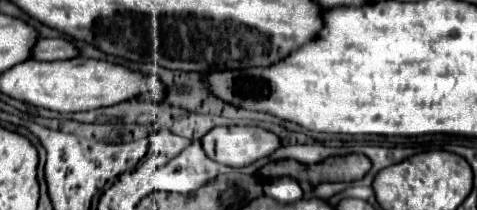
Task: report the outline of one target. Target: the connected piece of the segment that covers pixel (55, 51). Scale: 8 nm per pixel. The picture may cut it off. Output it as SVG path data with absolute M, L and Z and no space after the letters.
M38 39L32 47L32 57L38 61L56 61L76 57L76 47L66 39Z

